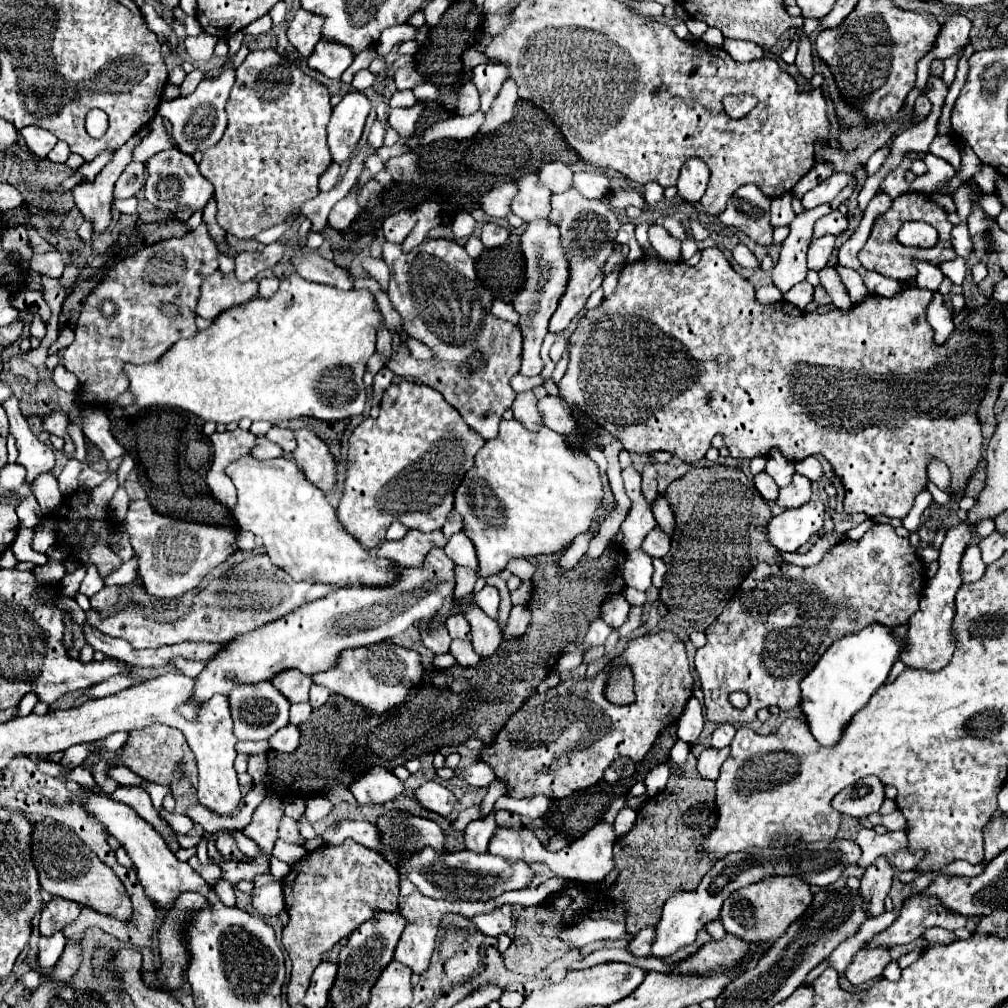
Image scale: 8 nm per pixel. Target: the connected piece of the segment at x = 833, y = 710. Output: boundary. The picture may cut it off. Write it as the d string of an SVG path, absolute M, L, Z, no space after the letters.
M869 623L861 631L843 635L823 653L813 671L801 681L801 709L811 725L813 737L829 747L839 737L849 717L867 705L869 697L885 683L895 661L901 659L907 641L893 635L893 629L883 623Z

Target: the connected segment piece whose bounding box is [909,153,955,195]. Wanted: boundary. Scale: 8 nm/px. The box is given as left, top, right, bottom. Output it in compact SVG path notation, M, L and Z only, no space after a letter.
M925 153L923 161L927 165L927 173L915 177L915 181L909 185L909 191L921 191L921 193L929 195L939 189L947 189L949 181L955 175L955 169L941 157L935 157L933 153Z

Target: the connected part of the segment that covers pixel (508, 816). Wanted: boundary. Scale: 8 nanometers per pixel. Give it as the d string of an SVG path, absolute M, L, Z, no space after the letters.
M497 811L497 827L515 829L515 831L525 829L525 825L523 825L523 823L519 823L519 815L509 813L509 811Z

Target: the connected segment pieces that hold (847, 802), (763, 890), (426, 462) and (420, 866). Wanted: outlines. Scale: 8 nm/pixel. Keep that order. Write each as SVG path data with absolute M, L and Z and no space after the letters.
M877 777L865 779L863 785L849 785L841 793L837 793L831 801L833 809L837 809L841 815L847 817L867 817L875 811L879 811L881 803L885 799L883 783Z
M773 877L733 891L729 899L725 899L721 909L721 923L727 933L735 933L747 937L749 941L769 941L777 939L785 933L785 929L803 915L809 907L813 895L809 891L809 883L793 877Z
M409 381L391 385L387 391L395 391L397 395L385 395L379 417L363 419L351 433L351 457L343 483L343 497L337 507L337 519L341 527L367 549L381 545L393 521L401 521L409 529L419 531L441 529L453 509L453 493L457 485L461 483L463 475L473 467L473 457L485 443L481 435L477 435L477 431L473 431L461 419L459 411L449 405L439 391Z
M419 851L409 859L401 861L401 873L409 875L409 879L417 885L423 895L433 899L447 901L475 901L475 899L491 899L501 895L503 891L523 889L535 877L535 871L525 863L505 863L505 859L497 855L477 855L471 851L455 851L437 855L435 851Z

